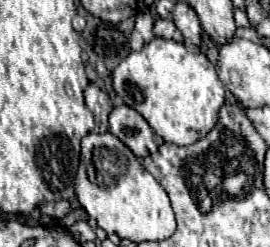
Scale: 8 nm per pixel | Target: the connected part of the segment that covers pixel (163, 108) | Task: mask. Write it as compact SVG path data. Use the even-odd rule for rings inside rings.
M160 37L146 43L142 51L132 51L114 69L114 89L118 99L134 107L150 123L156 135L160 135L166 143L174 143L174 145L190 145L196 143L202 135L206 135L218 121L220 107L224 105L226 99L224 83L220 81L216 67L208 61L204 53L188 51L182 43L160 39Z

